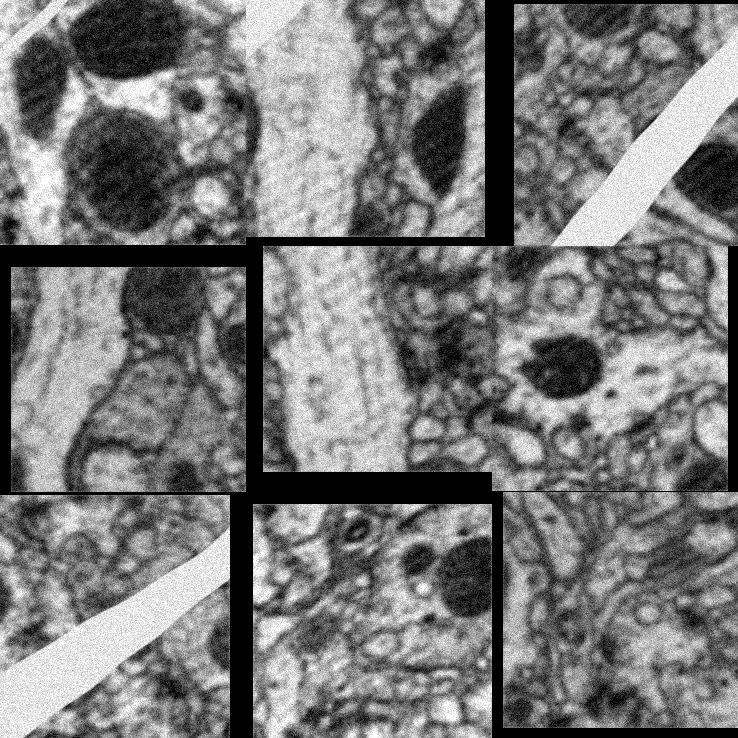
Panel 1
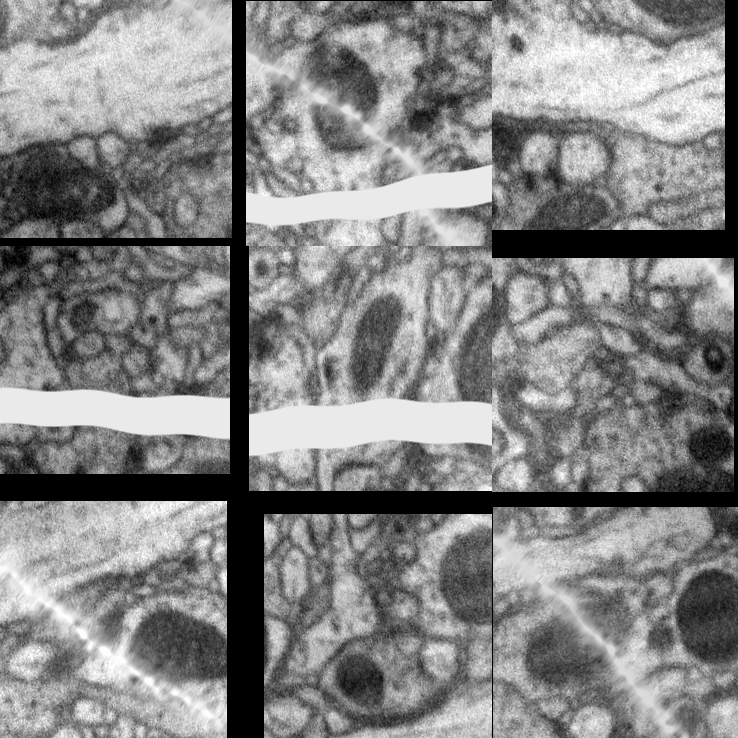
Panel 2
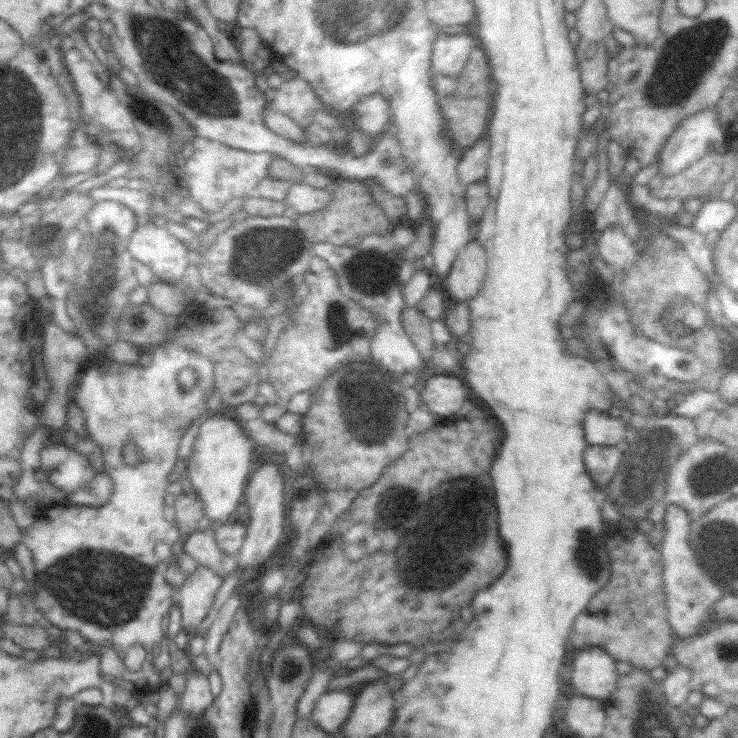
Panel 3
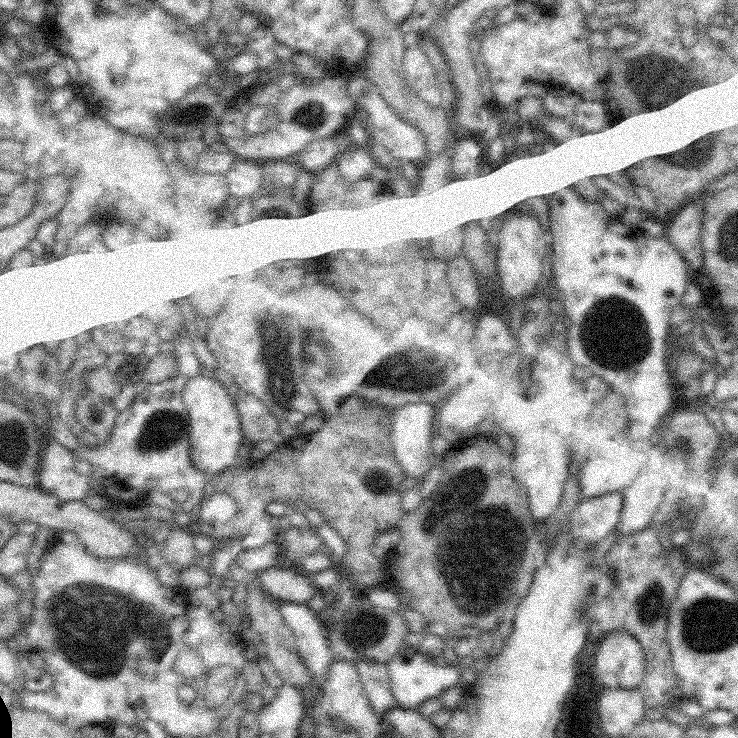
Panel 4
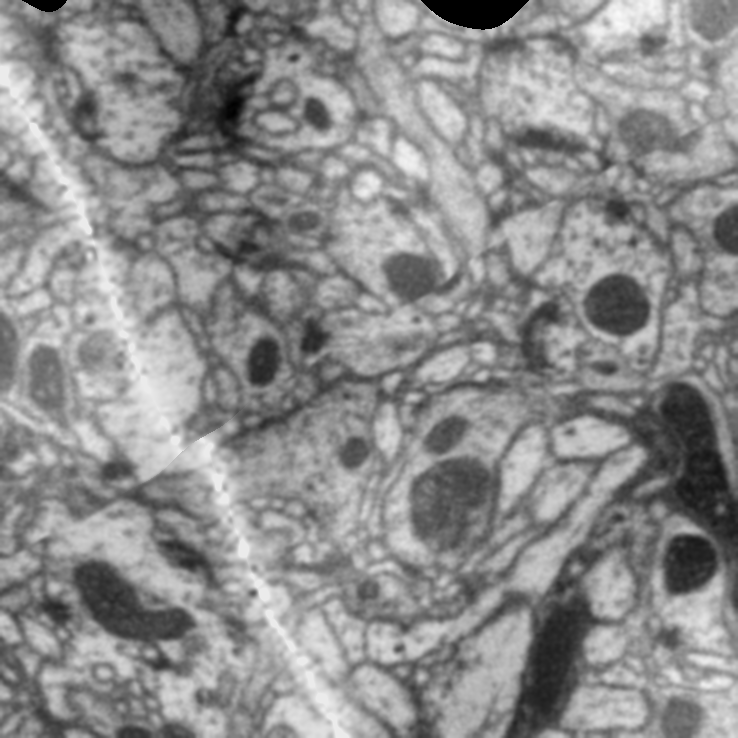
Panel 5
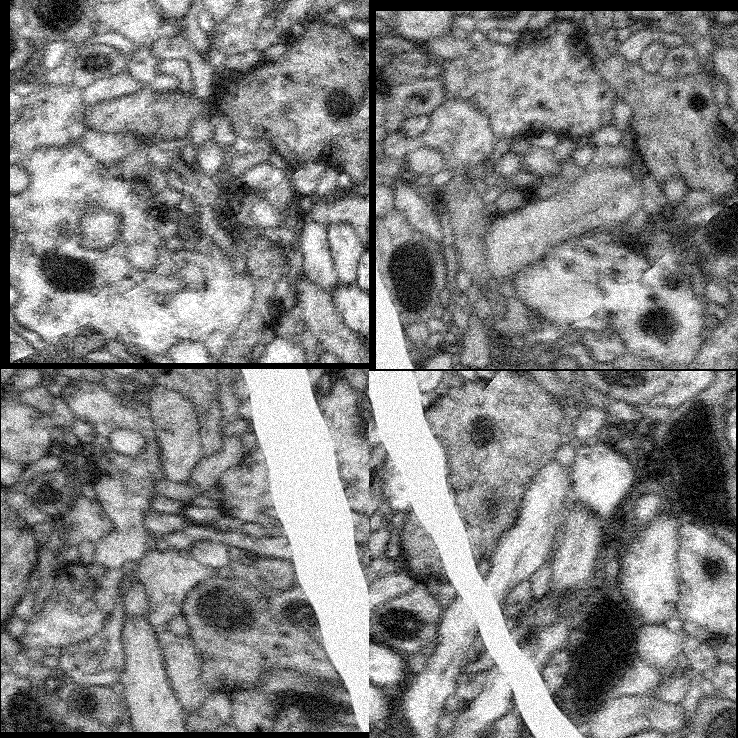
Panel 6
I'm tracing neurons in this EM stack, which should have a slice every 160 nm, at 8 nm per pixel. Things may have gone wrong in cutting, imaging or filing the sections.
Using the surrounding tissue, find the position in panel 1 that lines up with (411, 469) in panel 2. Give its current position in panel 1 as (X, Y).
(520, 39)

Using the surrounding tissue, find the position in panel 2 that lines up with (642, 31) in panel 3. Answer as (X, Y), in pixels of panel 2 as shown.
(221, 599)

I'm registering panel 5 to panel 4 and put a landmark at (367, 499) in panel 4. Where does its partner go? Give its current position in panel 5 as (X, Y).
(342, 472)

